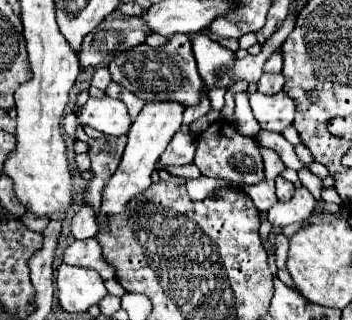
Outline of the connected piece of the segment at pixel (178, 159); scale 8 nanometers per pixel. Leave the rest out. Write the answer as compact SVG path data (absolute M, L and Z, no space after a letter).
M177 132L165 152L161 154L157 168L169 168L169 166L183 166L191 164L195 156L195 138L189 132Z

